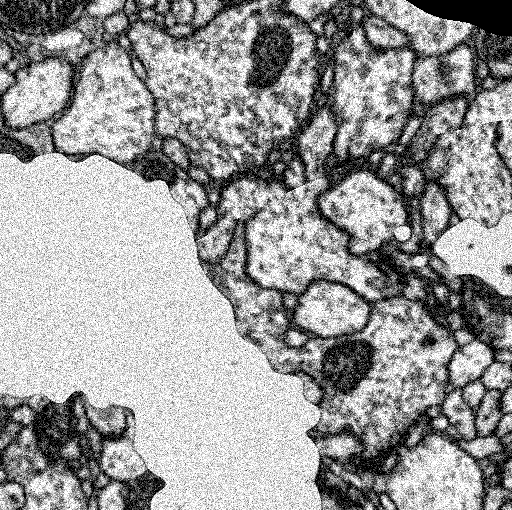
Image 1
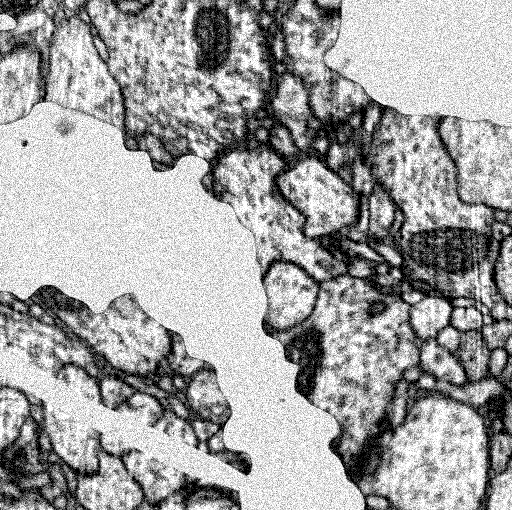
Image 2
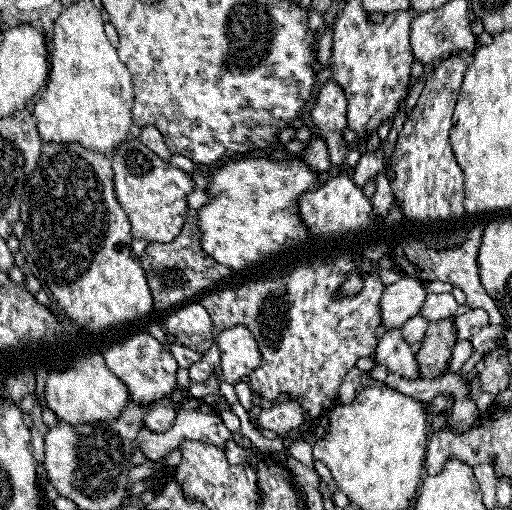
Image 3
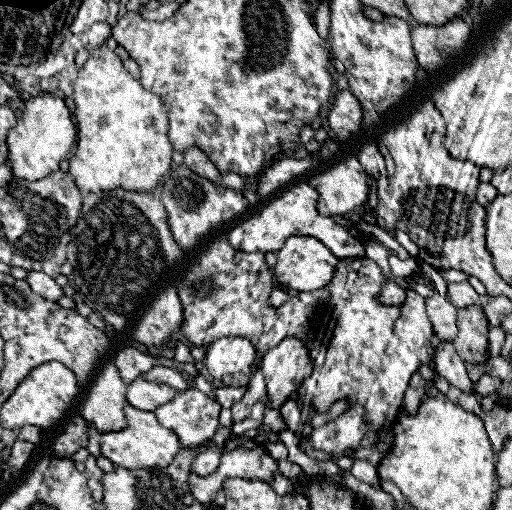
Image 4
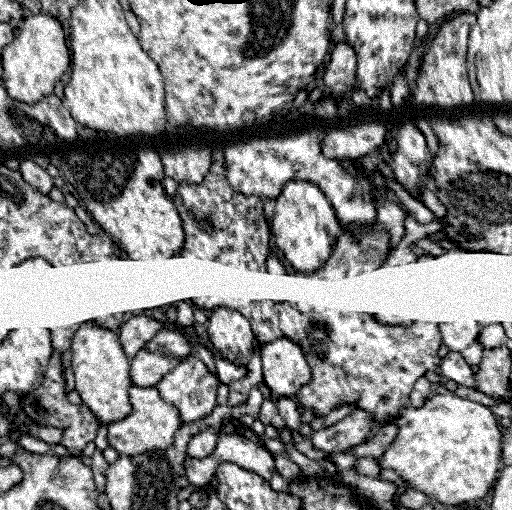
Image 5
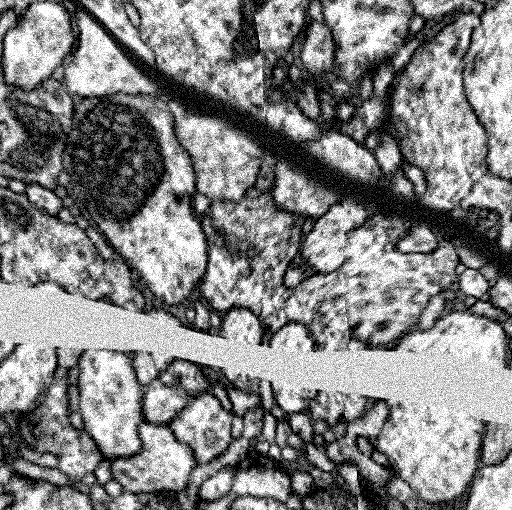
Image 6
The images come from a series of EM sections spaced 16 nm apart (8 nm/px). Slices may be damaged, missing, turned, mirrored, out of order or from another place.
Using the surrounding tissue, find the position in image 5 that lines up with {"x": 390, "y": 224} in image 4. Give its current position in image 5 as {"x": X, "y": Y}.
{"x": 412, "y": 178}

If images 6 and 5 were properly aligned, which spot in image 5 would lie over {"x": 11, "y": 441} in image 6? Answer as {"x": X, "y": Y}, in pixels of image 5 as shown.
{"x": 14, "y": 417}

